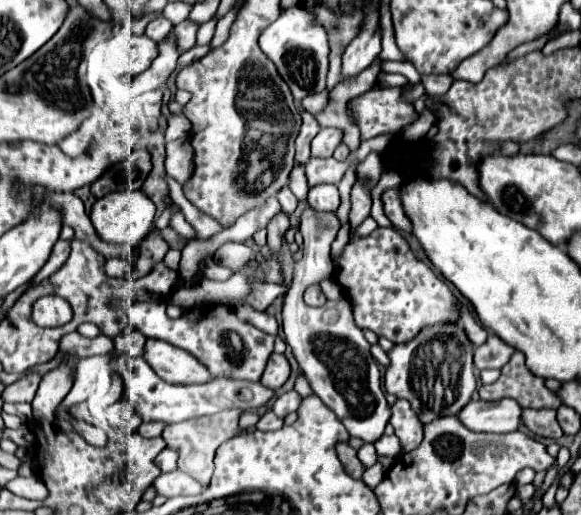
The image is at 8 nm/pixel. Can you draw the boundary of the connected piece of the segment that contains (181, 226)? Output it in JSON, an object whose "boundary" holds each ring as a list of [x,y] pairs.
{"boundary":[[[176,211],[176,213],[174,213],[174,217],[172,217],[170,225],[172,225],[180,235],[184,235],[186,239],[194,239],[194,229],[186,223],[186,219],[184,219],[182,211]]]}

